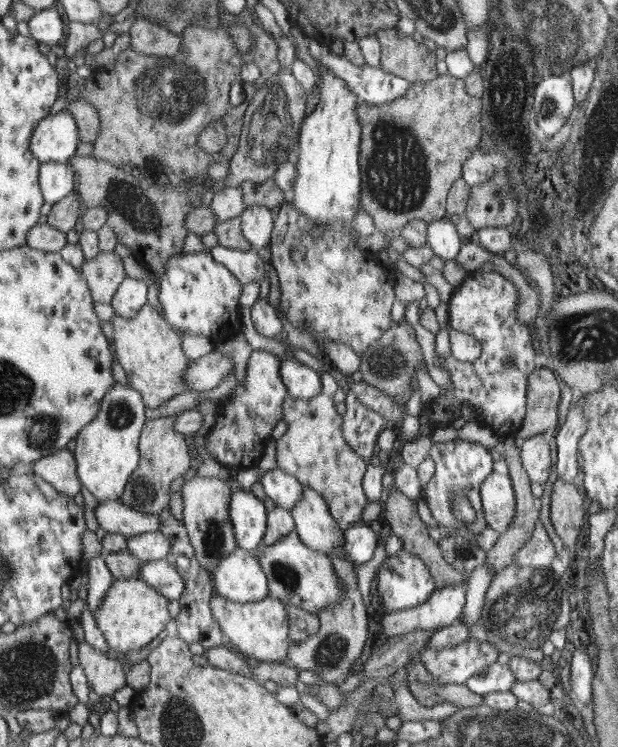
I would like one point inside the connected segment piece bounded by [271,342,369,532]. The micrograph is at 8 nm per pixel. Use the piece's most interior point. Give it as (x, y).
(312, 447)

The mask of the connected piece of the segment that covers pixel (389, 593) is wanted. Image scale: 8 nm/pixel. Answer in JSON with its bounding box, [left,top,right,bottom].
[376,550,440,612]

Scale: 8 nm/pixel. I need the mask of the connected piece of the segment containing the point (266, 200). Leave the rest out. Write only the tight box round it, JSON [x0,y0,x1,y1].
[238,178,287,209]

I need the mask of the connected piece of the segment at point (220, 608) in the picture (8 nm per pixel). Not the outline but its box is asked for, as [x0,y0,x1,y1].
[211,594,292,662]

